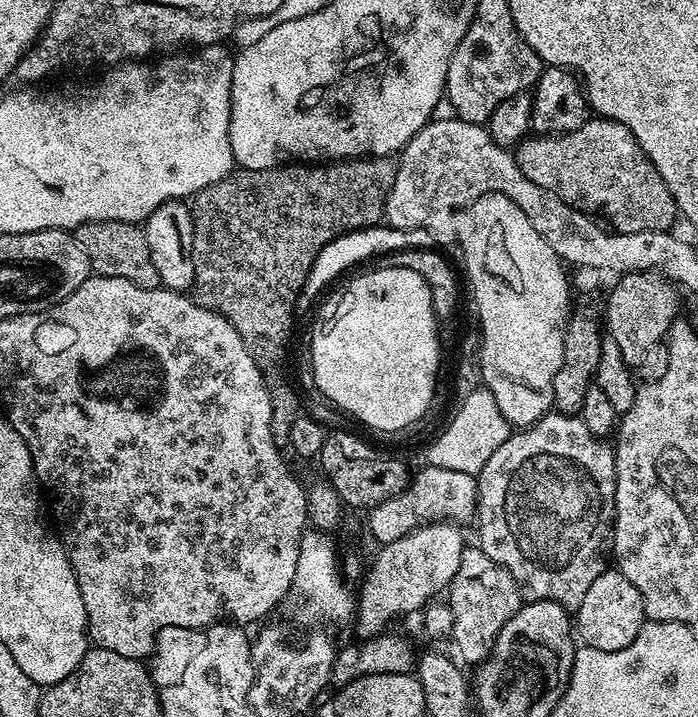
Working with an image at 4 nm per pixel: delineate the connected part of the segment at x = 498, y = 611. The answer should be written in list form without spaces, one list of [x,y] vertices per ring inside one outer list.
[[[468,546],[462,554],[462,562],[458,562],[458,572],[447,586],[447,596],[446,607],[452,611],[450,643],[456,647],[455,659],[464,666],[479,666],[491,654],[502,626],[520,609],[520,588],[494,558],[487,556],[479,546]]]

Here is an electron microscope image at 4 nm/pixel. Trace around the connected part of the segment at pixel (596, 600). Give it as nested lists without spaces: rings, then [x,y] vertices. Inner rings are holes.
[[[606,570],[594,578],[586,598],[574,610],[574,632],[587,647],[594,650],[622,650],[638,638],[638,630],[646,622],[642,594],[619,570]]]

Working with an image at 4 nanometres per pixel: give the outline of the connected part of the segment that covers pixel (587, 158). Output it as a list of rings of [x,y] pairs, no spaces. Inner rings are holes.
[[[590,118],[578,130],[561,136],[529,135],[516,144],[514,155],[522,173],[526,174],[526,178],[530,178],[535,185],[550,190],[562,202],[569,203],[579,211],[589,214],[601,212],[617,232],[626,234],[636,234],[638,231],[667,232],[673,227],[671,224],[678,220],[676,199],[670,194],[666,182],[662,182],[662,174],[658,174],[658,170],[646,158],[634,134],[630,134],[626,126],[613,120]]]

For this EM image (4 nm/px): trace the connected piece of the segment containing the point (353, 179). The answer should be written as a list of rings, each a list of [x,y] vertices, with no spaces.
[[[369,156],[335,162],[289,162],[279,168],[250,170],[237,167],[226,178],[206,186],[191,197],[194,299],[204,308],[222,314],[242,334],[250,358],[264,375],[270,394],[270,434],[281,450],[290,445],[290,429],[302,414],[300,396],[284,377],[284,359],[292,336],[296,303],[322,250],[337,236],[359,228],[375,228],[385,219],[387,196],[394,186],[397,161],[390,156]]]

